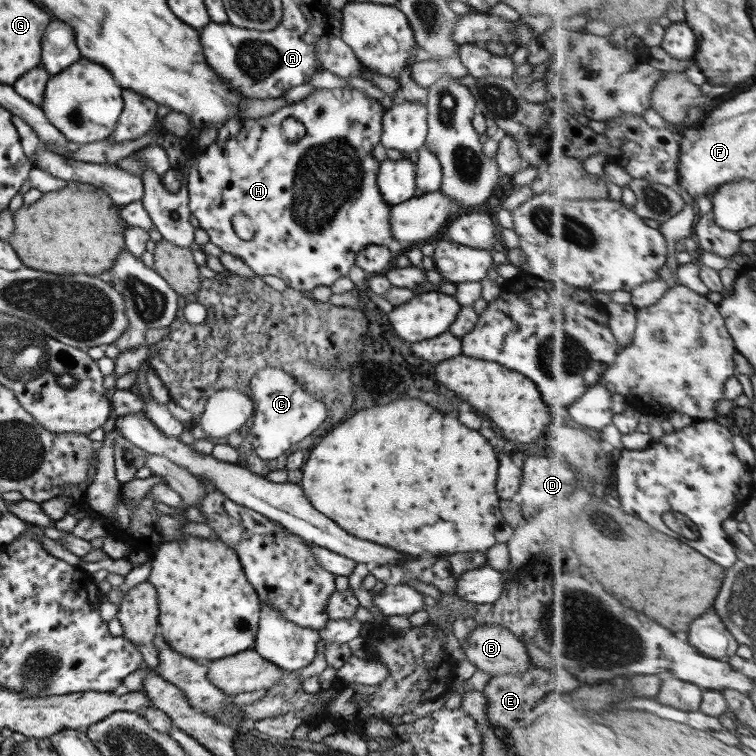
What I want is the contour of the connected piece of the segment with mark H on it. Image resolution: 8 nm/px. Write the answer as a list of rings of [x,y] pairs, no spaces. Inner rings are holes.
[[[344,87],[344,88],[329,88],[329,90],[325,89],[316,89],[313,90],[307,97],[301,99],[298,102],[291,103],[290,105],[287,104],[277,110],[275,110],[273,113],[263,116],[257,119],[244,119],[243,124],[241,124],[240,129],[238,131],[238,134],[236,137],[230,137],[229,139],[226,139],[224,142],[221,142],[219,144],[216,144],[215,140],[207,146],[207,148],[200,154],[196,155],[195,152],[191,151],[193,149],[193,146],[190,147],[190,155],[187,158],[187,161],[185,162],[182,170],[183,174],[183,185],[185,186],[187,190],[187,200],[188,200],[188,210],[195,218],[197,219],[198,227],[201,228],[201,230],[204,230],[207,233],[208,240],[211,241],[219,250],[222,252],[229,252],[229,254],[232,254],[233,256],[237,256],[241,258],[249,266],[249,268],[254,272],[255,275],[259,275],[260,277],[264,277],[265,274],[267,276],[277,276],[277,278],[281,278],[283,280],[284,284],[295,290],[295,291],[307,291],[311,292],[314,290],[316,286],[331,286],[332,282],[335,282],[338,278],[341,277],[347,277],[347,271],[351,266],[354,264],[355,255],[357,252],[359,252],[363,247],[367,247],[369,245],[380,245],[385,238],[391,238],[392,230],[389,232],[389,226],[391,226],[389,222],[389,211],[391,210],[391,206],[389,204],[385,204],[384,200],[381,198],[381,192],[379,192],[376,184],[376,174],[379,168],[379,162],[371,156],[371,151],[373,150],[374,146],[377,145],[377,142],[380,142],[380,134],[382,133],[382,116],[383,116],[383,106],[381,106],[381,103],[379,103],[377,100],[367,97],[367,95],[363,94],[361,90],[355,90],[351,87]],[[285,118],[295,118],[295,120],[299,120],[301,124],[303,124],[303,127],[305,127],[305,134],[303,134],[303,138],[301,140],[297,140],[297,142],[289,142],[289,140],[286,140],[283,138],[283,134],[281,134],[281,120],[285,120]],[[237,213],[243,213],[251,219],[251,223],[255,225],[255,236],[251,238],[251,240],[241,240],[241,238],[238,238],[237,234],[233,232],[233,228],[231,228],[231,217]]]

